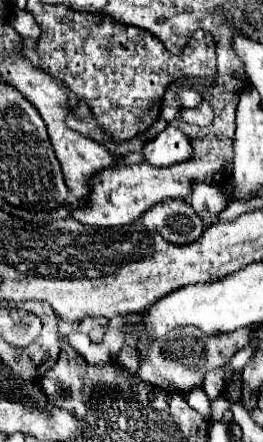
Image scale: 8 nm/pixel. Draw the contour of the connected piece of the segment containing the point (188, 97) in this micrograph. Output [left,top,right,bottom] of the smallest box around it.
[179,85,203,107]

